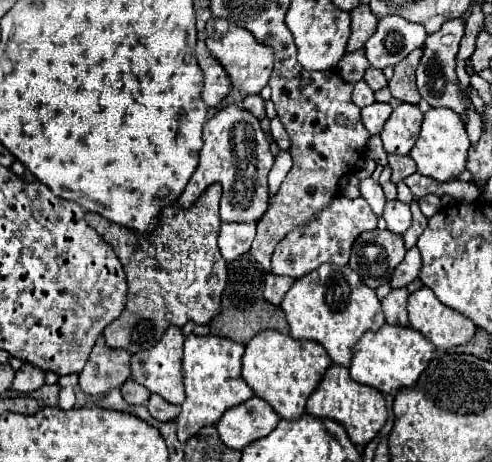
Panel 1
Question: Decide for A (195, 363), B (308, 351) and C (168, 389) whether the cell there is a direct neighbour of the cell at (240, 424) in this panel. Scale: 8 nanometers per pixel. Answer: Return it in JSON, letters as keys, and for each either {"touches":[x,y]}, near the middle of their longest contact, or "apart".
{"A":{"touches":[233,406]},"B":{"touches":[269,405]},"C":"apart"}

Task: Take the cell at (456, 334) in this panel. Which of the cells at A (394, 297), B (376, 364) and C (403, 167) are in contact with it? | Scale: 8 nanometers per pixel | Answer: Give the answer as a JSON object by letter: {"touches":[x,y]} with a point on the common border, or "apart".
{"A":{"touches":[407,310]},"B":{"touches":[424,337]},"C":"apart"}

